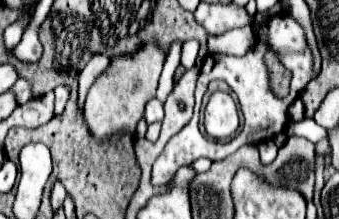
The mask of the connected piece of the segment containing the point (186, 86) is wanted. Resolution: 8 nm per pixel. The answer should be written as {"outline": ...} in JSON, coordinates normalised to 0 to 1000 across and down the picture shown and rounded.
{"outline":[[[569,306],[522,370],[516,406],[487,461],[487,543],[463,644],[493,653],[546,562],[558,562],[558,534],[569,525],[569,416],[581,352],[587,352],[587,315]]]}

